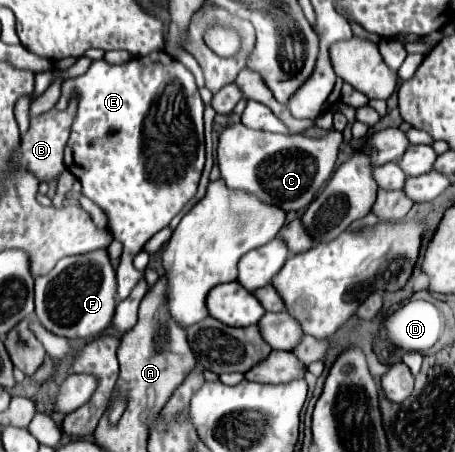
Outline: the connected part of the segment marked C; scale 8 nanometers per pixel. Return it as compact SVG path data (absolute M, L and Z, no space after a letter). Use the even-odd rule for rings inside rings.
M233 124L219 136L217 164L227 188L249 192L265 204L285 208L285 212L299 212L309 206L317 190L331 178L342 142L342 132L335 129L321 138L307 138L303 134L285 138L283 134L257 132Z

